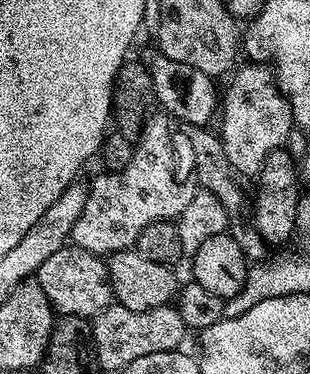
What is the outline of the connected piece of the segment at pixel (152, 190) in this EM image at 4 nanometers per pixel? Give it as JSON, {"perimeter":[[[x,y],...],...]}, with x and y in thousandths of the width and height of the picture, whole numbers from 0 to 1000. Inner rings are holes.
{"perimeter":[[[481,305],[452,369],[435,374],[419,441],[384,463],[323,463],[290,489],[277,553],[252,591],[239,591],[229,647],[242,658],[326,687],[355,684],[371,671],[410,671],[435,663],[439,639],[471,602],[526,586],[565,588],[606,545],[610,503],[594,503],[568,481],[545,310],[503,305]]]}

